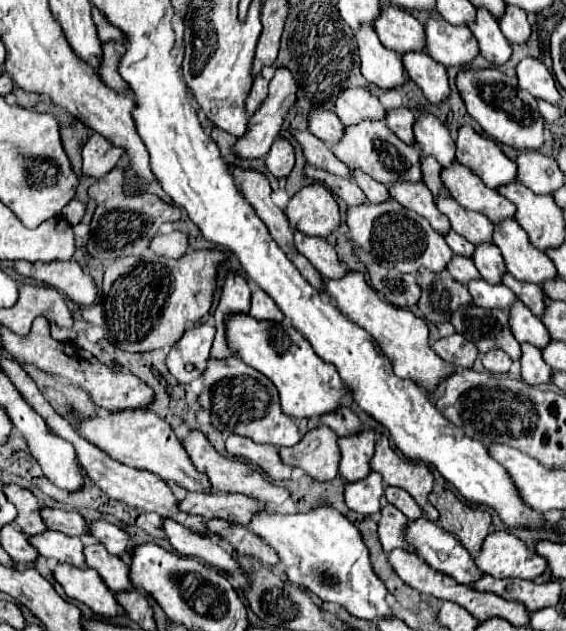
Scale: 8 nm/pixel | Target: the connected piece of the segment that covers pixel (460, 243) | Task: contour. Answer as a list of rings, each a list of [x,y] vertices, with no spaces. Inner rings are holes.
[[[453,230],[445,236],[445,242],[449,244],[449,248],[457,254],[457,256],[467,256],[467,258],[473,258],[475,254],[475,246],[471,242],[467,242],[463,236],[455,234]]]

